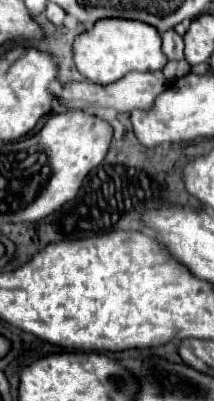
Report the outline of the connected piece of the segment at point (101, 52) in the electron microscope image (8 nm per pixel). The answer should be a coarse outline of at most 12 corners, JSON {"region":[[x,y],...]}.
{"region":[[101,18],[73,42],[77,70],[111,84],[163,70],[153,26]]}

